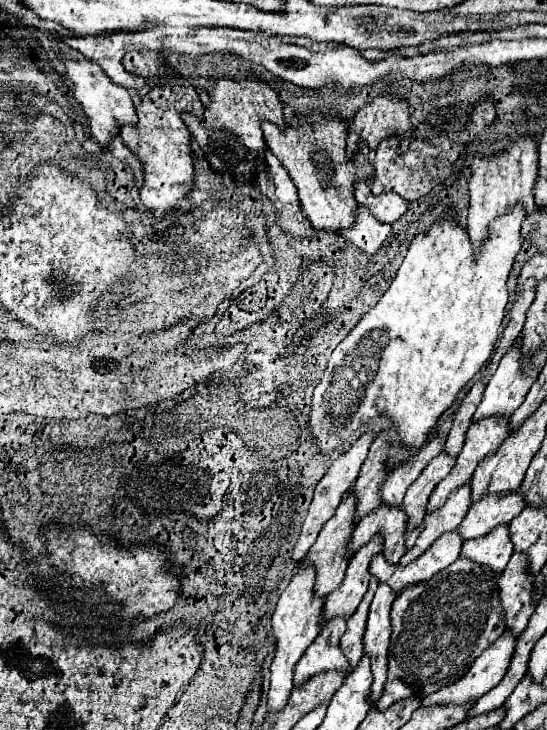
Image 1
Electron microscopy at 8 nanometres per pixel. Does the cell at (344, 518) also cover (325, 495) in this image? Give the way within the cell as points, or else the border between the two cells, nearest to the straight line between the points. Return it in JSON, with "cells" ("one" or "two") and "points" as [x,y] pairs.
{"cells":"two","points":[[304,560],[310,548],[318,539],[324,524],[334,516],[342,498],[351,489]]}

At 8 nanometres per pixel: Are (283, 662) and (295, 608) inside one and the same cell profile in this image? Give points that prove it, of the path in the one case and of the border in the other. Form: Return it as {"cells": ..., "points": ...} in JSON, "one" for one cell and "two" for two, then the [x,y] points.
{"cells":"one","points":[[284,635]]}

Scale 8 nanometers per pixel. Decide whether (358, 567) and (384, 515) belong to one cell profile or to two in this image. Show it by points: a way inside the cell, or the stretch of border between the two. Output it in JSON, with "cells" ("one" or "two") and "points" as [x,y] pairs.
{"cells":"two","points":[[352,556],[356,552],[358,552],[358,550],[361,550],[364,547],[364,544],[367,544],[377,533],[380,533],[383,536],[382,551]]}

